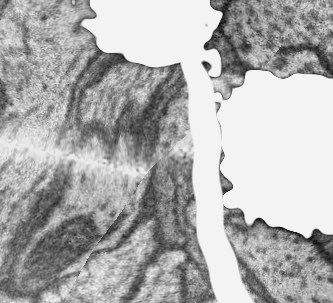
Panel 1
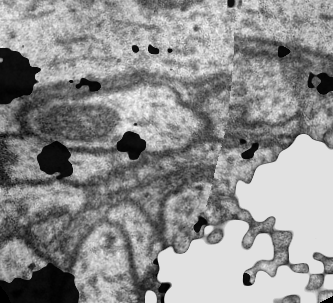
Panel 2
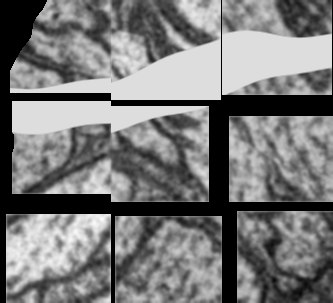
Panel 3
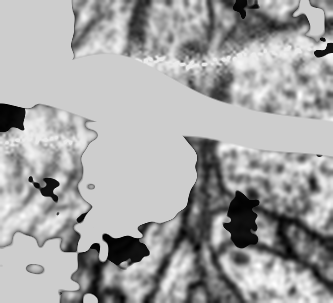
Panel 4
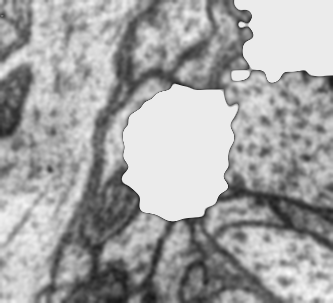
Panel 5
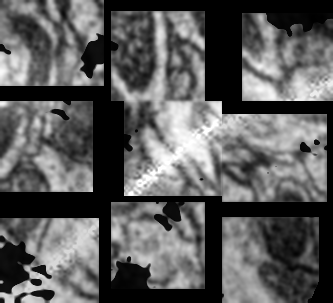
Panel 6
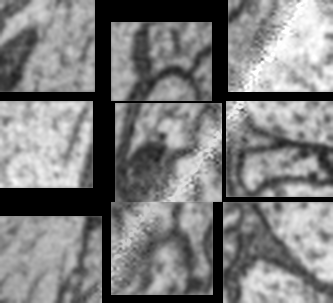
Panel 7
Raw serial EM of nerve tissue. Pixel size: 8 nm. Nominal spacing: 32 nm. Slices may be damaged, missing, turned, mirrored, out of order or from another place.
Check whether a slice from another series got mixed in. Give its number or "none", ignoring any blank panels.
6

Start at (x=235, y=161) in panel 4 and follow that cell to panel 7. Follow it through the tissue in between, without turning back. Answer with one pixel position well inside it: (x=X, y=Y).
(x=323, y=71)

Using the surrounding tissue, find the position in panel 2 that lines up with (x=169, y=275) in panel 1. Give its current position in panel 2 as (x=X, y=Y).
(x=52, y=201)

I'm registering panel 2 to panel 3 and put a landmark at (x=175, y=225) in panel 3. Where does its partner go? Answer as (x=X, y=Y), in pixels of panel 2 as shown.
(x=173, y=202)

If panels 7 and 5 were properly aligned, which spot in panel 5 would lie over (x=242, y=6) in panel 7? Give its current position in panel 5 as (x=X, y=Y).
(x=209, y=34)

